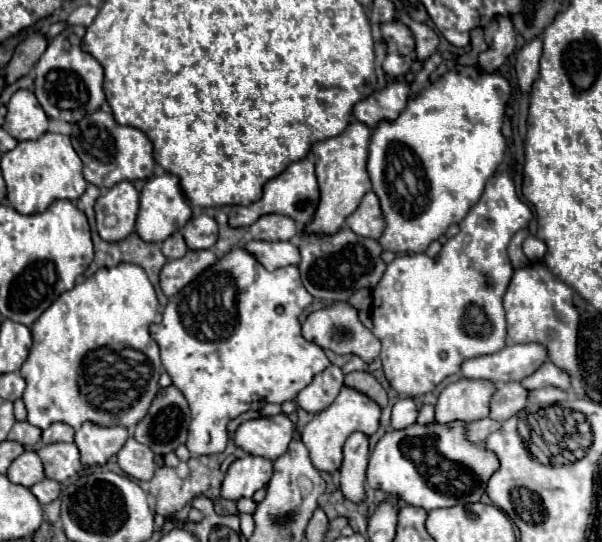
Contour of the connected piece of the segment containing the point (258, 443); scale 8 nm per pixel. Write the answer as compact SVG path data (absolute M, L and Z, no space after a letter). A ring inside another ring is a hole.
M280 413L274 417L258 417L244 421L234 435L234 441L240 449L250 455L260 455L270 461L284 455L288 443L292 441L294 425L288 415Z

